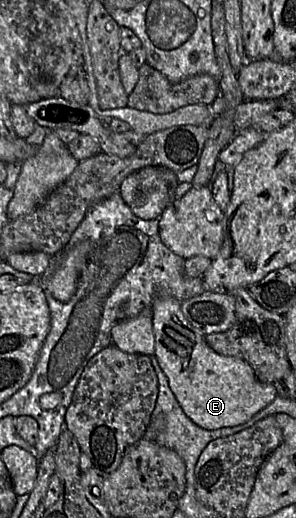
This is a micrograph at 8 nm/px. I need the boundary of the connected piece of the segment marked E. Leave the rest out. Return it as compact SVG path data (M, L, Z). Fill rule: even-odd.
M157 297L152 309L155 357L183 411L196 425L207 430L238 426L276 399L274 384L259 382L246 361L220 355L207 344L205 335L184 316L182 302Z

